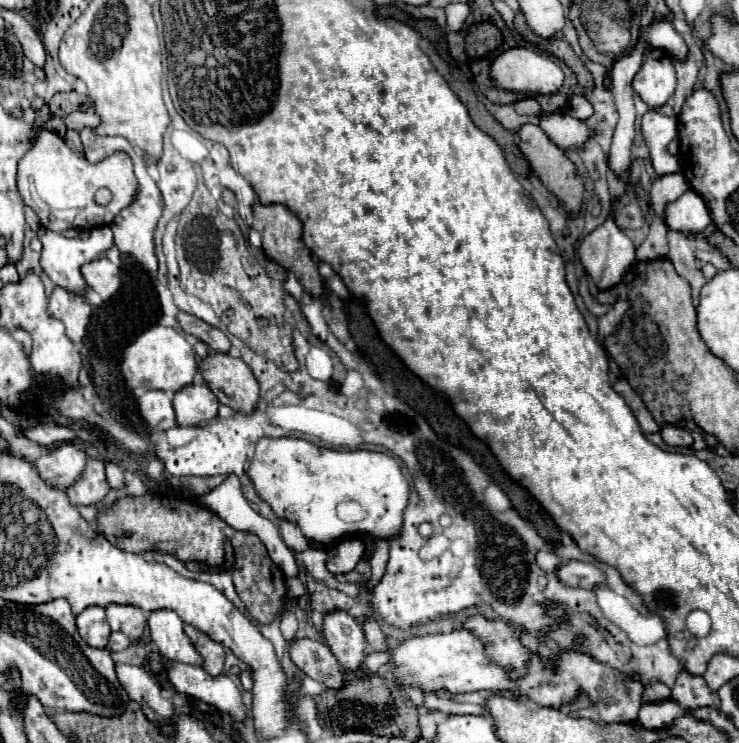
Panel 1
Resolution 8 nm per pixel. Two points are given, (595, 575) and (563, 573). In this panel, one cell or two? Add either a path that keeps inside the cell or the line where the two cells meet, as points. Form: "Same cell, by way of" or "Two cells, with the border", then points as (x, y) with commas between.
Same cell, by way of (572, 570)

